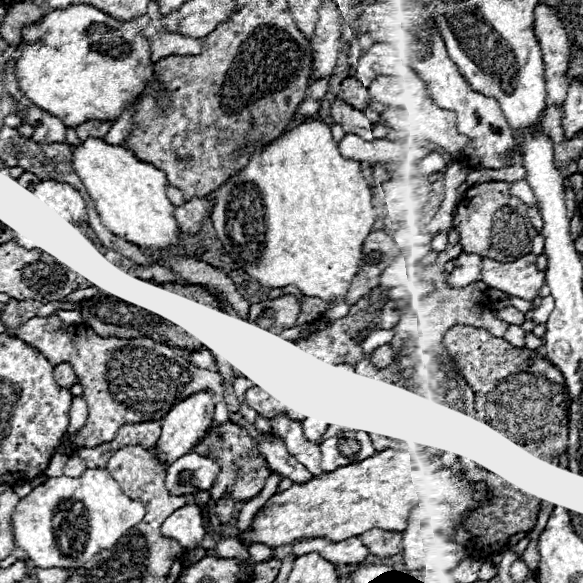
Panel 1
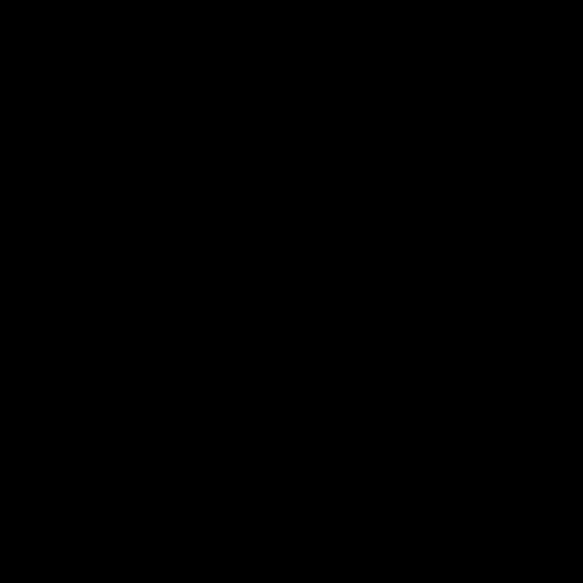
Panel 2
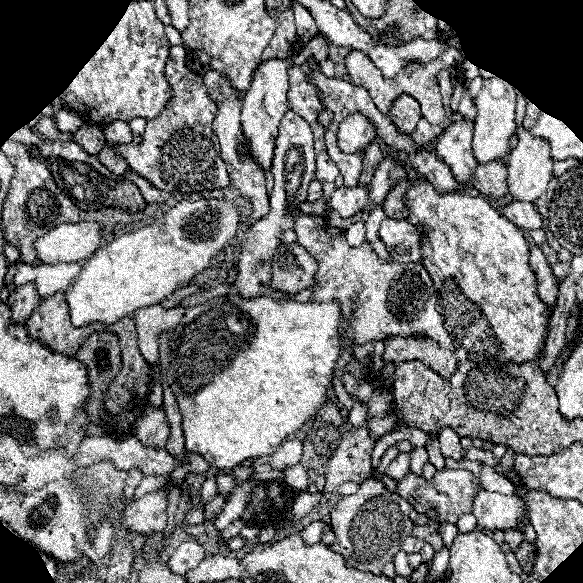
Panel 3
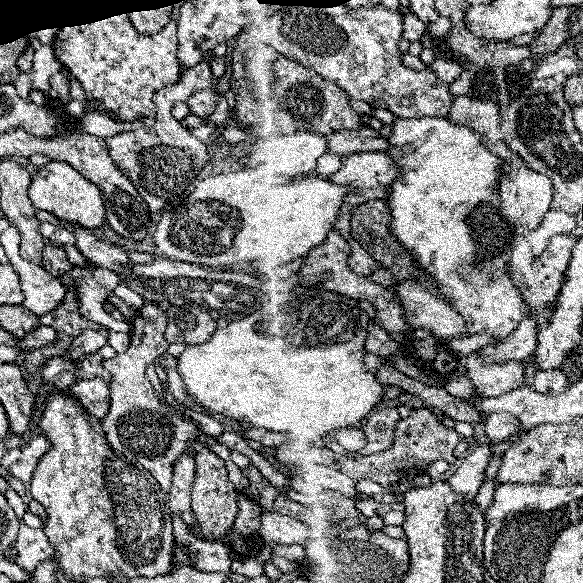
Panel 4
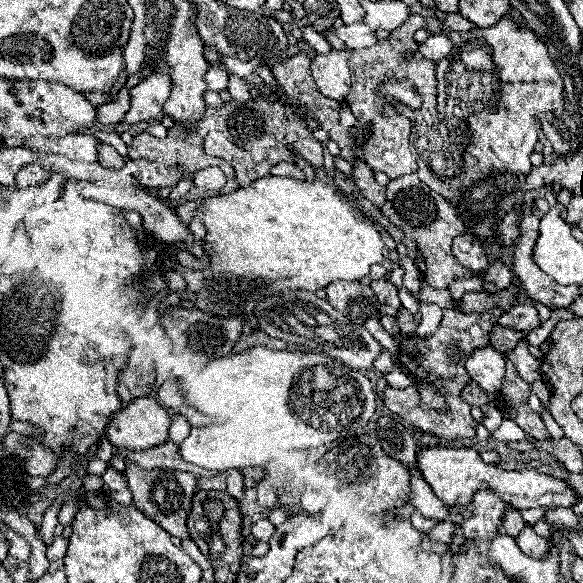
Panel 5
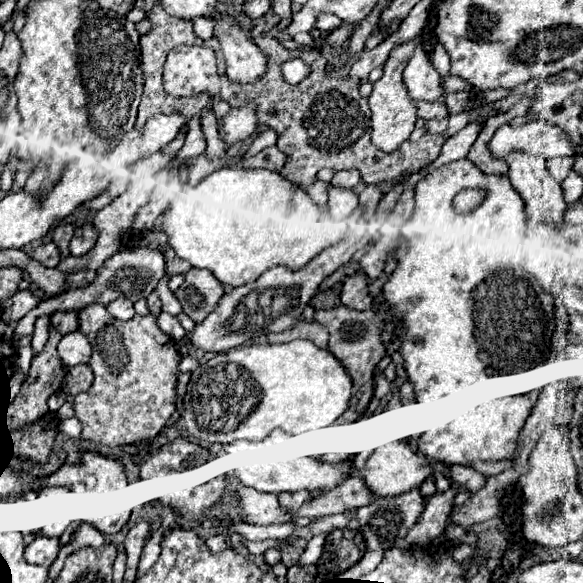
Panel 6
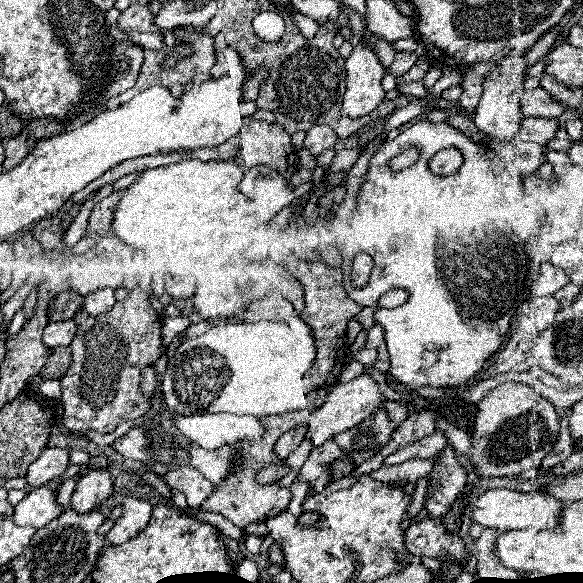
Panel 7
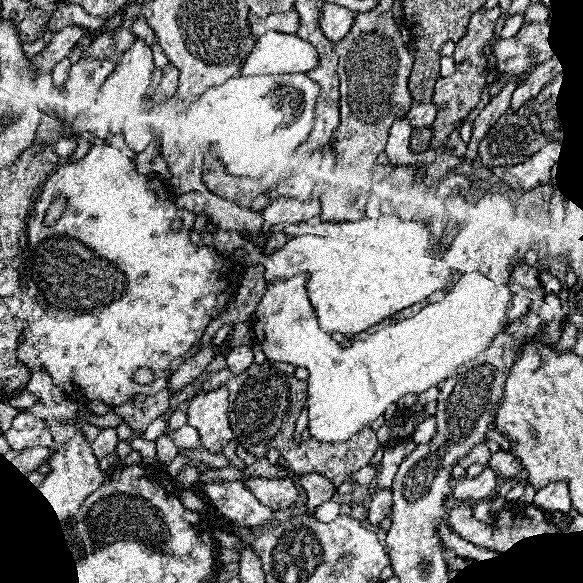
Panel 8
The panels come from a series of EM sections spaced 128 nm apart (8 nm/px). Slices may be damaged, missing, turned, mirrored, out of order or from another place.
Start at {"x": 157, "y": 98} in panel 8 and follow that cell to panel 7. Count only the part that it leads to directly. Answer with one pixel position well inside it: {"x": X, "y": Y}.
{"x": 287, "y": 444}

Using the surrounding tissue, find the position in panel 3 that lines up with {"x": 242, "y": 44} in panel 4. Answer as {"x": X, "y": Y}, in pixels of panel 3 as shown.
{"x": 42, "y": 139}

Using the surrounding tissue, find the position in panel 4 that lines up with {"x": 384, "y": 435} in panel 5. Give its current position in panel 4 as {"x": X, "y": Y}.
{"x": 130, "y": 204}

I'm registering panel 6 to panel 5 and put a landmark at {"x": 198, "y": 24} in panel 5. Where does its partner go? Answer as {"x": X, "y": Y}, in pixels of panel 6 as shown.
{"x": 385, "y": 27}

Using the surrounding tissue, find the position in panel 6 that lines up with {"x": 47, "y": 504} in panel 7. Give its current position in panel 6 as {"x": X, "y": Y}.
{"x": 70, "y": 544}

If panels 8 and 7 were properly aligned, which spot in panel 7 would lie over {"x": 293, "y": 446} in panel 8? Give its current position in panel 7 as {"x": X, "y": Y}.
{"x": 290, "y": 40}

